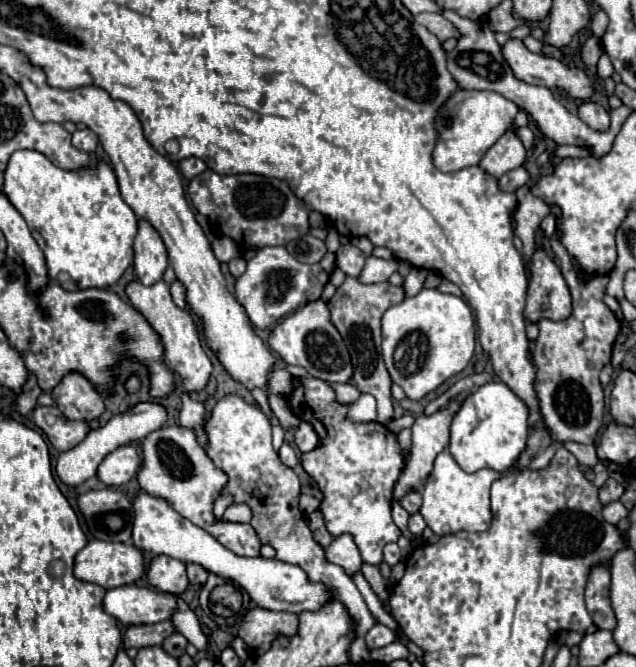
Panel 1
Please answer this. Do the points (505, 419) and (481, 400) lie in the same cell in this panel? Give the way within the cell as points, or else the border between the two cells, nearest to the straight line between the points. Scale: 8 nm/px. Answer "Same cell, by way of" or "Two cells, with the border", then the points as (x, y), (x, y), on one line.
Same cell, by way of (492, 406)

